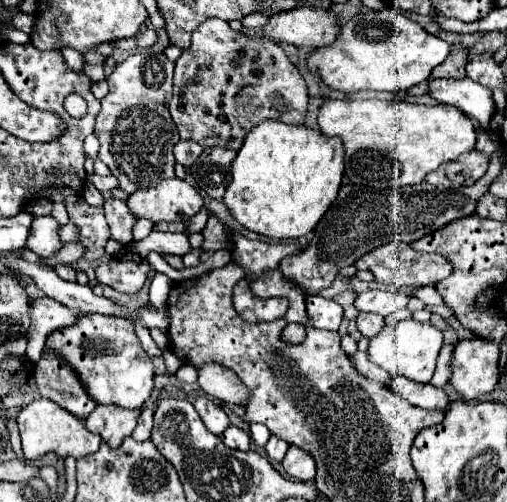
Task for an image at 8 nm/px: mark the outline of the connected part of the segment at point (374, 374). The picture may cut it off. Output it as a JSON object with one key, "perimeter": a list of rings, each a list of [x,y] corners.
{"perimeter":[[[355,352],[353,356],[351,356],[351,362],[353,362],[353,366],[355,366],[355,370],[359,372],[359,374],[363,374],[365,378],[369,378],[369,380],[375,380],[375,382],[381,382],[381,384],[391,384],[391,380],[393,380],[393,376],[387,372],[387,370],[383,370],[381,366],[377,366],[377,364],[373,364],[371,360],[369,360],[369,356],[367,356],[367,352]]]}

